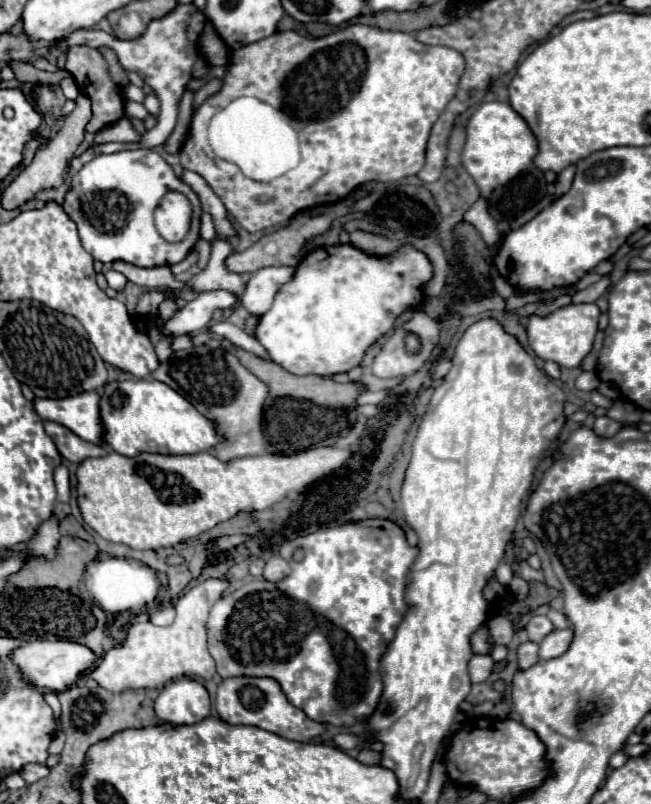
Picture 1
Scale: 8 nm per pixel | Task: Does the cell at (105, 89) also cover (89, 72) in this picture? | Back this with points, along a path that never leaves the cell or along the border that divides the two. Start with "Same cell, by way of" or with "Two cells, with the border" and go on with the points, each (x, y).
Same cell, by way of (101, 78)

